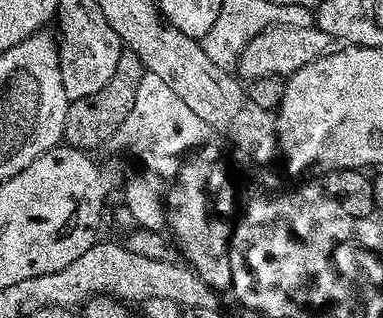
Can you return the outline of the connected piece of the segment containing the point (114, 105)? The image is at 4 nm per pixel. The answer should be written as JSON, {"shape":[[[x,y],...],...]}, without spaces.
{"shape":[[[123,49],[120,60],[116,60],[116,72],[112,72],[112,80],[108,80],[108,84],[104,84],[100,92],[92,92],[92,96],[75,98],[71,101],[62,133],[65,145],[85,152],[94,152],[92,150],[97,146],[109,143],[120,128],[120,124],[128,120],[132,104],[136,104],[136,92],[140,89],[140,80],[144,80],[146,74],[140,56],[136,56],[136,52]]]}

